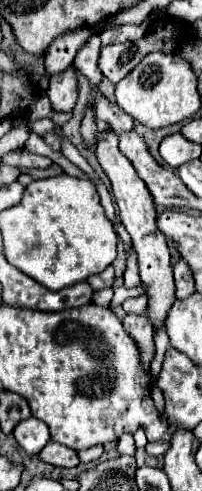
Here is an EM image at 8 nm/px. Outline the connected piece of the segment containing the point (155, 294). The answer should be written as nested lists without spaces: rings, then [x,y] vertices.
[[[110,129],[110,131],[100,131],[98,133],[98,141],[94,145],[94,155],[100,163],[100,167],[104,169],[104,173],[108,175],[110,183],[112,183],[112,193],[116,199],[116,205],[120,209],[120,221],[126,227],[126,231],[132,237],[132,245],[138,253],[138,265],[140,265],[140,277],[142,283],[148,289],[148,317],[150,323],[154,327],[162,327],[168,309],[174,303],[174,279],[172,279],[172,265],[170,265],[170,249],[166,243],[166,237],[160,233],[158,225],[156,225],[156,205],[152,201],[152,195],[146,187],[146,183],[138,177],[134,165],[130,163],[130,159],[118,149],[118,135]]]

